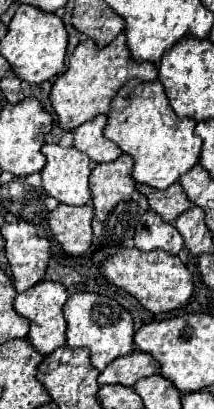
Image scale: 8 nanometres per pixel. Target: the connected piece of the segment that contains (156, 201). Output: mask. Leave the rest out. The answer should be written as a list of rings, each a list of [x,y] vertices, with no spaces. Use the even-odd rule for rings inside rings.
[[[180,183],[170,185],[168,189],[160,191],[160,189],[152,189],[148,185],[136,185],[136,189],[148,199],[148,205],[154,213],[158,213],[162,217],[162,221],[172,223],[180,213],[184,213],[192,203],[188,201],[186,193],[182,191]]]

